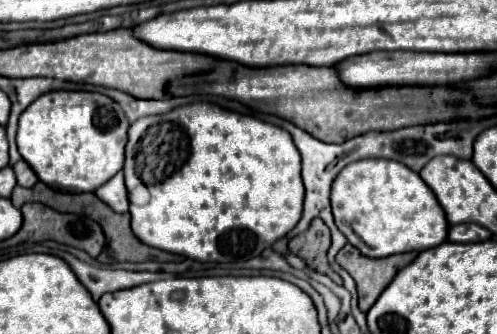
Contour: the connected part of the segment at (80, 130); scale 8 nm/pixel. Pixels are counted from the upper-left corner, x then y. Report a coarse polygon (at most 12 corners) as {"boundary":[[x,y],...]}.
{"boundary":[[54,90],[16,142],[44,184],[94,192],[128,126],[100,92]]}

